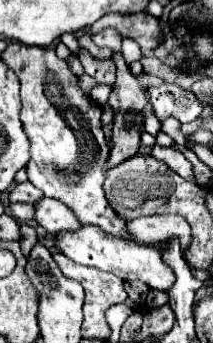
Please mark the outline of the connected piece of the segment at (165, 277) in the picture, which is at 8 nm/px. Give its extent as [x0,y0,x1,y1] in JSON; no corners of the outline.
[54,225,174,291]

